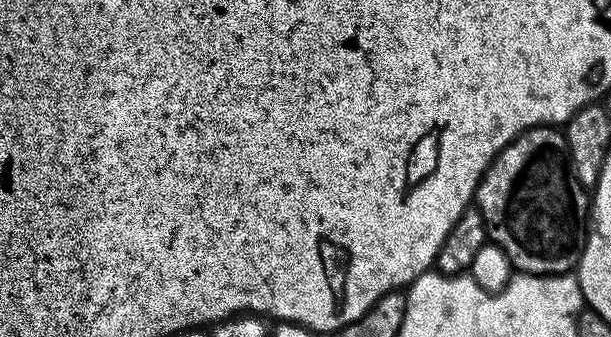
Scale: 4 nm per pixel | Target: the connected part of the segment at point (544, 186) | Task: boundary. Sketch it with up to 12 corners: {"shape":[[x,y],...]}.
{"shape":[[556,129],[524,132],[492,179],[486,235],[517,272],[580,262],[590,195]]}

